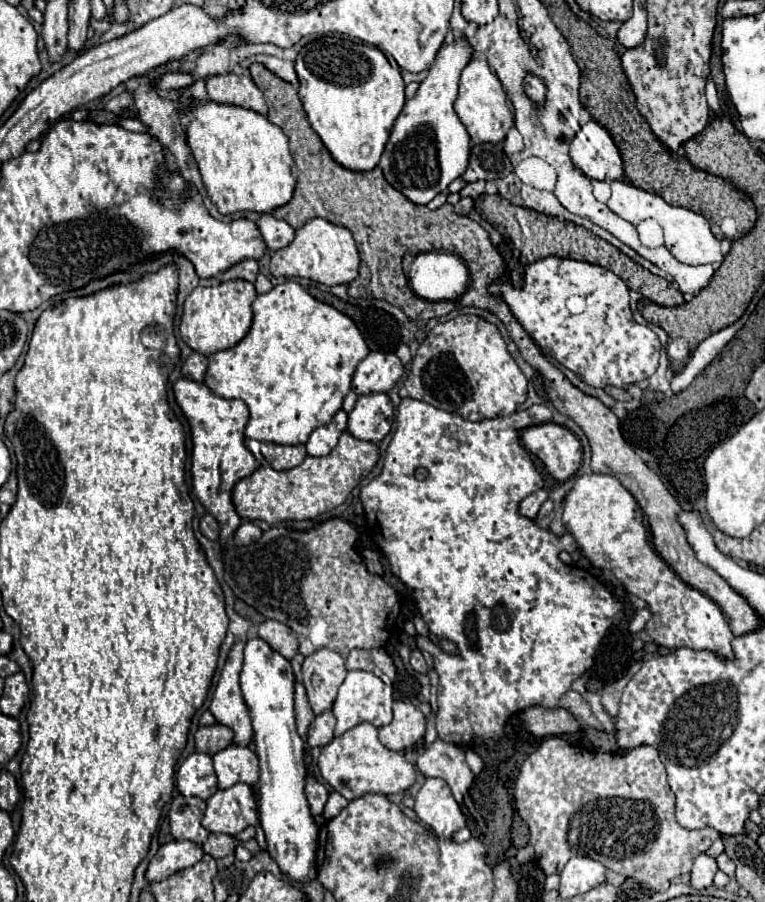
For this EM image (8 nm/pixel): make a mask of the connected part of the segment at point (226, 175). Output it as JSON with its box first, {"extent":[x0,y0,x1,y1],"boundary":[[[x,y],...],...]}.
{"extent":[188,101,296,215],"boundary":[[[196,101],[190,111],[194,115],[194,121],[188,127],[188,145],[198,163],[206,193],[222,215],[232,215],[240,211],[272,213],[292,199],[296,187],[294,159],[288,149],[288,139],[280,127],[276,127],[256,111],[236,105],[220,105],[214,101]]]}

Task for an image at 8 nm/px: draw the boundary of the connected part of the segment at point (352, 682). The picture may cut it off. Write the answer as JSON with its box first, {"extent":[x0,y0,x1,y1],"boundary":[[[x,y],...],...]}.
{"extent":[332,671,394,735],"boundary":[[[348,671],[344,683],[338,689],[338,697],[334,701],[332,713],[336,715],[336,735],[346,733],[348,729],[356,727],[358,723],[372,723],[374,727],[384,727],[392,721],[392,705],[394,702],[393,687],[384,685],[374,673],[366,671]]]}

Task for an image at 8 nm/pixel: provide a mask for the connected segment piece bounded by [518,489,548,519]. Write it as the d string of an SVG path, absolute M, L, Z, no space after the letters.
M544 489L528 495L528 497L520 503L520 507L518 507L520 515L524 515L524 517L528 517L528 519L534 519L536 513L538 513L538 509L540 509L540 505L542 505L546 499L548 499L548 493L546 493Z

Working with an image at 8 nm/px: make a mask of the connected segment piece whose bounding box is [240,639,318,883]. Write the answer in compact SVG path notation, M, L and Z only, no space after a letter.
M250 639L244 649L240 685L252 715L254 745L260 761L258 817L266 835L266 851L290 881L310 883L316 879L318 825L304 793L304 741L298 735L294 721L294 673L290 661L266 641Z

